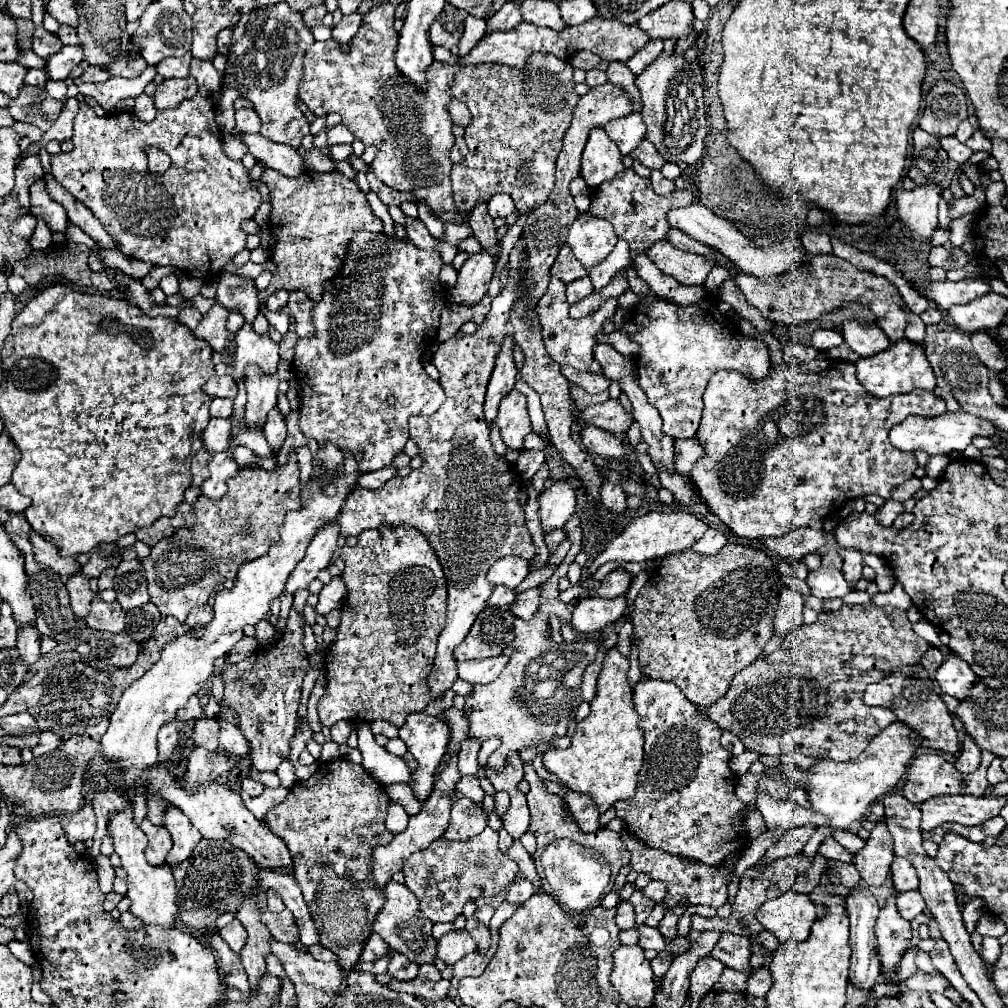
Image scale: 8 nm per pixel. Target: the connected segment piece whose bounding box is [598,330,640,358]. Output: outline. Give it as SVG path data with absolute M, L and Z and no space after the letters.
M600 332L600 336L598 336L598 342L608 342L608 344L612 344L616 350L620 350L624 356L628 356L628 358L636 358L638 356L638 344L634 344L630 338L628 338L628 334L624 334L624 332L612 332L612 334L604 334L604 332Z

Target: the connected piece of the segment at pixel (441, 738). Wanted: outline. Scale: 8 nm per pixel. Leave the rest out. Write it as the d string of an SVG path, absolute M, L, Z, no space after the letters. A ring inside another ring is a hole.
M414 712L408 716L406 724L400 728L400 738L404 740L404 744L408 746L408 752L416 758L418 768L412 772L412 780L410 780L410 788L412 792L418 796L420 802L426 802L426 798L432 792L434 786L434 772L442 762L442 756L448 750L448 740L450 740L450 730L446 728L446 724L442 724L436 716L426 716L424 712Z

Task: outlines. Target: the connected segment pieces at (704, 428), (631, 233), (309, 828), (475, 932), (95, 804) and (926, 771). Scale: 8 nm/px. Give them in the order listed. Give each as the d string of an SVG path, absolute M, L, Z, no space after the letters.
M816 358L810 362L802 362L802 364L786 364L786 368L772 368L768 376L764 376L762 380L754 382L750 378L746 378L744 374L736 372L736 370L720 370L716 372L710 382L708 388L704 392L704 416L702 416L702 424L698 430L698 440L704 446L704 458L700 458L690 476L696 484L696 490L700 494L702 500L706 500L708 508L740 538L748 538L748 540L756 540L756 538L772 538L772 536L784 536L794 528L800 526L808 526L810 520L818 520L822 522L828 514L832 514L836 508L844 506L846 500L854 500L860 496L868 496L868 494L878 494L882 498L890 498L892 490L896 486L900 486L902 482L910 480L914 476L914 470L918 468L916 456L914 452L902 452L898 448L892 448L890 440L888 440L888 432L892 430L892 426L900 424L906 416L916 414L916 416L926 416L926 418L934 418L946 412L946 402L942 400L942 396L938 396L936 392L906 392L900 396L886 396L886 398L876 398L870 392L866 392L866 388L858 382L856 378L856 366L854 362L846 362L846 360L824 360L824 358Z
M626 168L624 172L620 172L620 176L616 176L616 180L608 180L608 184L596 188L590 198L592 204L588 208L588 214L608 220L614 226L618 238L624 238L630 244L630 266L634 266L634 258L638 254L646 254L654 242L668 238L668 232L672 230L666 220L668 210L682 208L694 202L694 194L690 190L674 190L668 196L658 196L652 190L650 178L638 176L632 168Z
M336 758L320 764L308 780L296 782L286 800L270 808L264 818L266 826L290 848L294 878L312 912L322 946L338 954L338 964L346 972L360 960L376 912L384 904L384 888L376 890L370 870L372 850L392 840L384 826L388 802L385 789L361 764Z
M470 916L466 920L466 930L472 934L472 938L476 940L478 944L478 950L480 952L486 952L490 948L490 930L486 924L482 924L476 916Z
M94 788L90 804L92 804L92 808L94 808L95 812L96 832L93 838L92 850L90 850L90 853L84 853L83 856L98 856L100 853L96 853L96 851L102 839L106 836L106 822L108 822L108 816L110 816L110 812L124 810L124 798L122 798L116 790L110 790L110 788L108 788L108 790Z
M982 750L982 762L980 762L980 768L972 774L960 774L954 764L946 762L942 756L938 754L920 754L918 758L912 760L912 766L908 768L908 774L906 774L906 782L904 782L904 796L920 806L922 802L926 802L928 798L934 798L934 796L942 796L942 794L974 794L974 796L984 796L986 794L986 788L988 788L988 780L986 780L986 770L988 770L988 764L994 760L994 754L988 752L988 750Z

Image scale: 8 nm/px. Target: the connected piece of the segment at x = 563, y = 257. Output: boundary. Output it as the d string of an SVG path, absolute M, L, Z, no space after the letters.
M564 244L560 248L560 254L556 258L556 262L550 268L550 276L560 278L564 284L574 282L576 278L584 278L586 276L586 268L580 264L580 260L572 254L572 250L568 248L568 244Z

